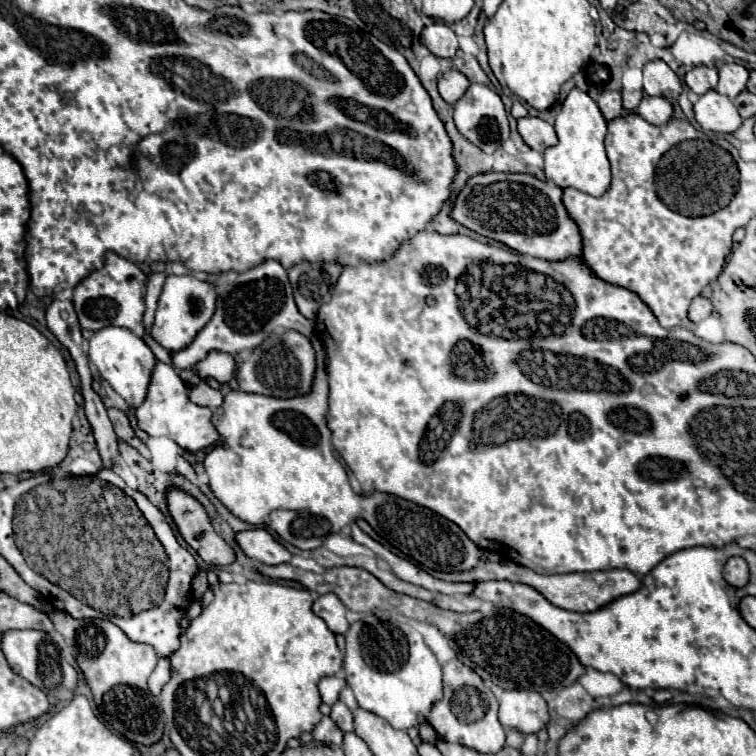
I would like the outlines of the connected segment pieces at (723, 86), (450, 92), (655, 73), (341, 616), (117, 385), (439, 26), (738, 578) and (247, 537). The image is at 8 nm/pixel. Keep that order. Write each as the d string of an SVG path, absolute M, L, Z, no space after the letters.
M737 62L731 64L721 64L719 66L719 84L717 84L717 92L729 96L731 100L741 94L747 86L749 80L749 70Z
M449 70L439 78L439 94L445 102L455 104L465 94L469 84L471 82L459 70Z
M653 60L643 66L643 92L675 100L681 94L681 80L663 60Z
M323 594L313 602L313 612L325 620L327 628L335 634L345 634L349 630L349 622L345 618L347 608L333 594Z
M107 326L99 332L95 332L89 340L89 360L97 366L99 374L111 384L111 388L133 408L141 406L147 394L149 378L153 374L155 366L155 356L151 348L143 342L143 338L135 336L127 328L117 328L117 326Z
M435 22L431 26L425 26L421 38L423 38L425 46L439 58L453 58L459 48L455 32L443 22Z
M737 556L729 558L727 564L725 564L725 568L723 568L723 576L725 576L725 580L727 580L731 586L735 586L735 588L745 586L747 580L749 580L747 562L745 562L743 558L737 558Z
M265 528L235 532L235 542L247 558L253 558L263 564L275 566L291 560L291 554Z

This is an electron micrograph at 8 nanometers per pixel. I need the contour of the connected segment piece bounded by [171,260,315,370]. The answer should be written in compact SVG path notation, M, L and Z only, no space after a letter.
M267 260L243 274L237 276L235 284L229 286L217 300L217 310L211 318L211 322L195 336L195 340L181 352L171 354L173 364L183 370L187 366L197 364L197 360L203 360L209 352L227 352L227 354L239 354L243 350L255 350L267 336L273 334L275 328L295 330L303 336L313 336L315 324L299 314L291 284L287 278L287 270L275 262Z

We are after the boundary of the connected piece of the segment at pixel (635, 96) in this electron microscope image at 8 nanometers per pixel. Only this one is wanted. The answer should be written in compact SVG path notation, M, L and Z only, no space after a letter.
M623 90L623 108L629 110L629 112L635 112L641 98L643 98L643 92L641 90L635 90L635 92L629 92L629 90Z

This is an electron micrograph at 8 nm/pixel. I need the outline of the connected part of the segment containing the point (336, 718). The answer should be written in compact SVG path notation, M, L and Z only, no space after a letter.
M335 702L331 706L331 720L343 730L343 732L353 732L353 712L343 704Z

